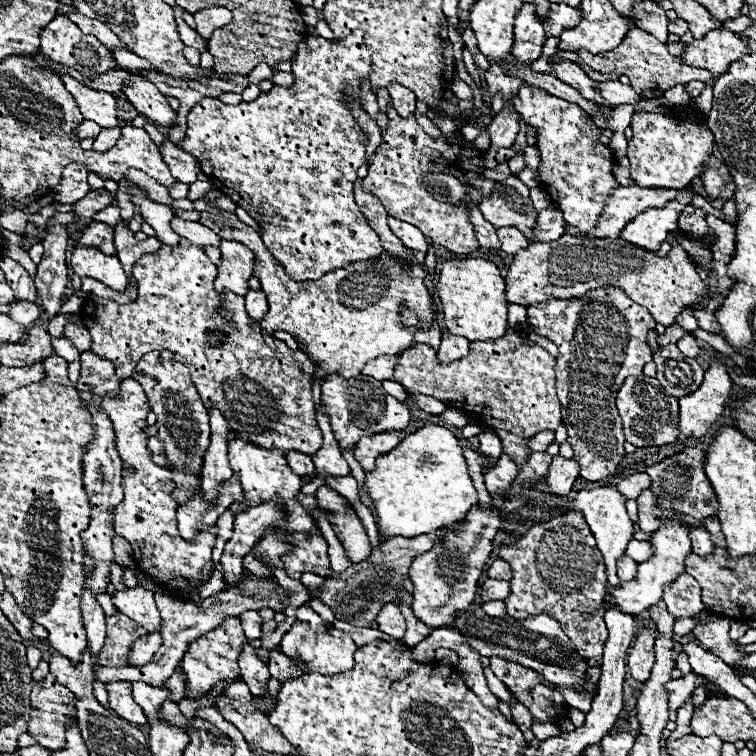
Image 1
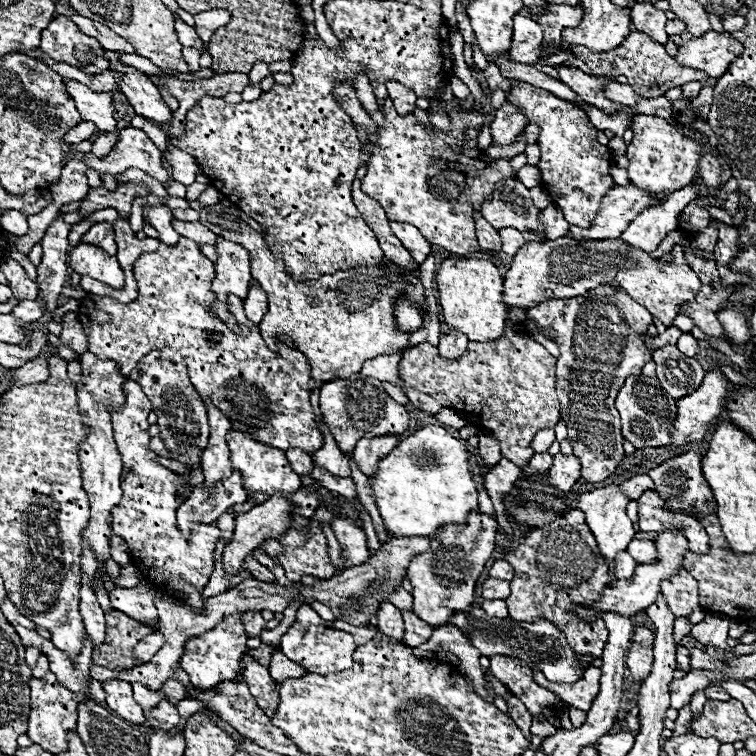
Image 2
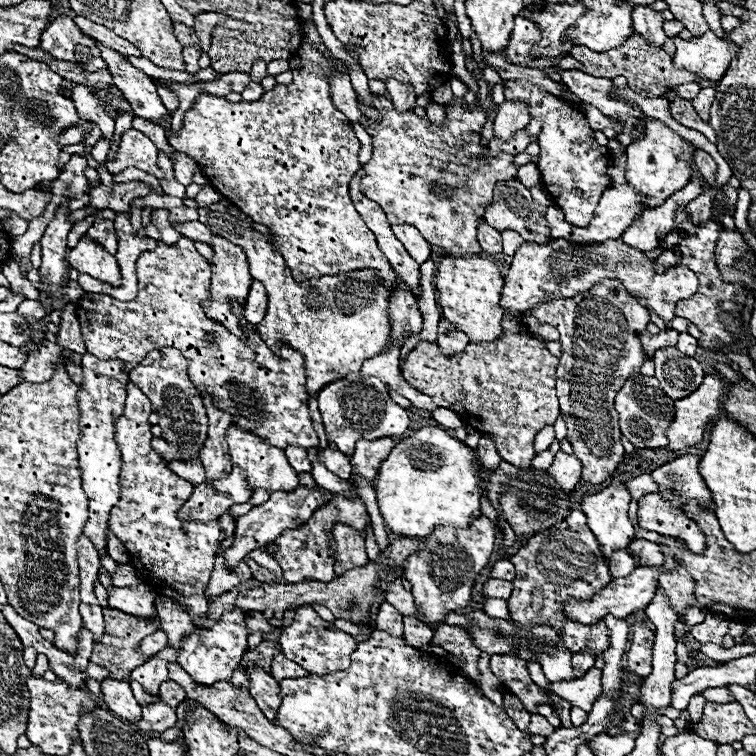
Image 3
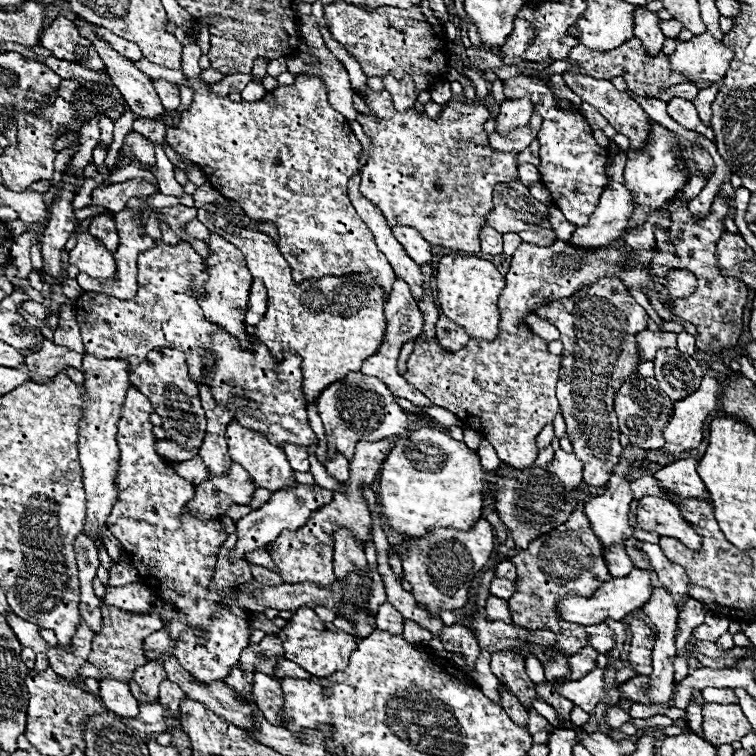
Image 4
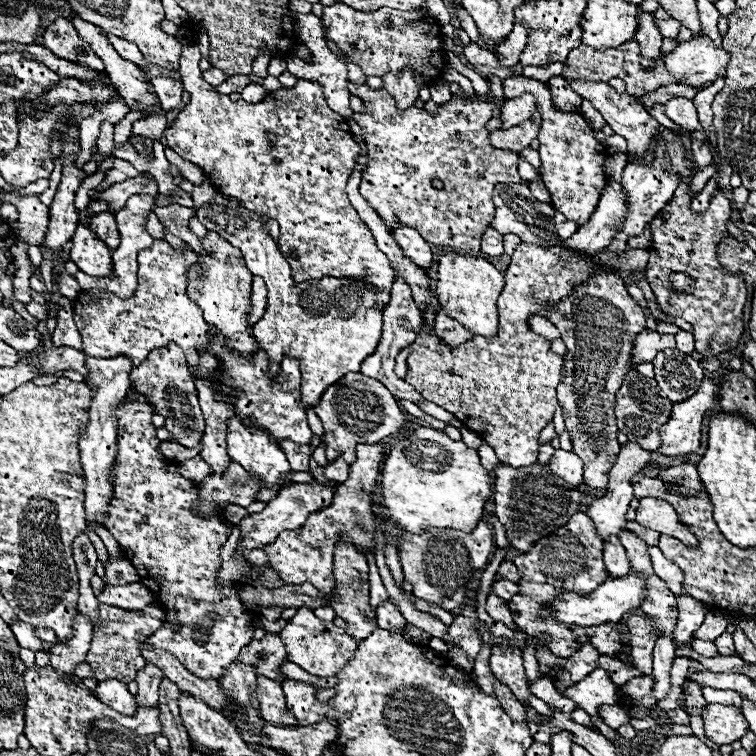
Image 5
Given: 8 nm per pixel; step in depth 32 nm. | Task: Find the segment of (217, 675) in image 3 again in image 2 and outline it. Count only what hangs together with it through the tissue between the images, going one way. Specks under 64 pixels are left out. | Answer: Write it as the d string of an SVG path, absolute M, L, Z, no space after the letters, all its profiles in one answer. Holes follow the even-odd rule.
M226 614L224 620L220 624L216 624L212 630L186 640L184 652L180 656L180 666L184 672L190 674L194 688L206 690L218 682L232 680L236 676L236 672L240 670L238 662L240 662L242 654L246 652L246 638L248 636L246 636L246 630L242 624L242 614Z

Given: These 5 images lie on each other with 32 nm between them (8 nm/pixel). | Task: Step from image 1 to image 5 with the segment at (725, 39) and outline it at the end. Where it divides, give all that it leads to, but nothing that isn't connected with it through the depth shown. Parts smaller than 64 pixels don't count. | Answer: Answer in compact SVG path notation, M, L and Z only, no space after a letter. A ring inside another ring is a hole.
M698 36L688 42L680 42L670 54L664 54L664 64L678 84L700 88L726 72L728 52L724 48L716 48L710 38Z

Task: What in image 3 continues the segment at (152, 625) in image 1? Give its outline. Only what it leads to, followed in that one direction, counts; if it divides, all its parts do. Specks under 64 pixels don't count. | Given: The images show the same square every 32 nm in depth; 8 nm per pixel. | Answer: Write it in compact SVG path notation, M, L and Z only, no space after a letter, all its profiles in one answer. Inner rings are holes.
M134 584L126 588L108 588L108 604L126 614L138 618L150 618L156 614L154 610L156 592L146 584Z

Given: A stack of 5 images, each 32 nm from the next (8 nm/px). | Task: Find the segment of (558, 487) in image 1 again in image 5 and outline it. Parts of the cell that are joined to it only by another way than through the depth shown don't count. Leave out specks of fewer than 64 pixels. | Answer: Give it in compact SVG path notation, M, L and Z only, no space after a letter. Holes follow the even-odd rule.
M558 448L554 452L554 456L550 458L548 466L562 480L566 480L570 486L582 484L582 460L574 452L566 452L566 450Z

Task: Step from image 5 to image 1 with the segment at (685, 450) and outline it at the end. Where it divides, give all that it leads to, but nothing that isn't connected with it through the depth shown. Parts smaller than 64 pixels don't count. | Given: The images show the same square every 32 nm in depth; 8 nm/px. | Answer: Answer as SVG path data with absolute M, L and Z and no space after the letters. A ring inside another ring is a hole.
M712 360L712 366L706 370L700 388L688 394L686 398L678 400L680 434L676 442L702 438L726 410L726 404L730 400L730 390L732 390L732 380L726 374L726 366L720 360Z

